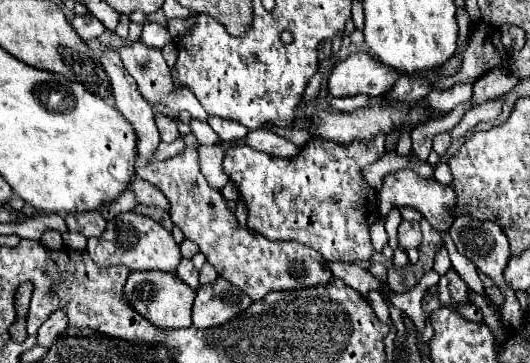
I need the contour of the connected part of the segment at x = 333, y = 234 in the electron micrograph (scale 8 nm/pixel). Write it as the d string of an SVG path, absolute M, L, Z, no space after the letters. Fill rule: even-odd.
M376 136L370 142L354 142L348 146L308 140L294 158L278 158L266 152L252 150L250 146L228 148L222 160L222 170L228 174L230 182L236 184L240 198L248 208L246 226L252 232L262 234L268 240L296 240L324 256L324 260L340 262L368 262L374 254L370 240L370 226L380 218L378 216L378 196L364 184L360 168L372 164L384 154L384 136Z

